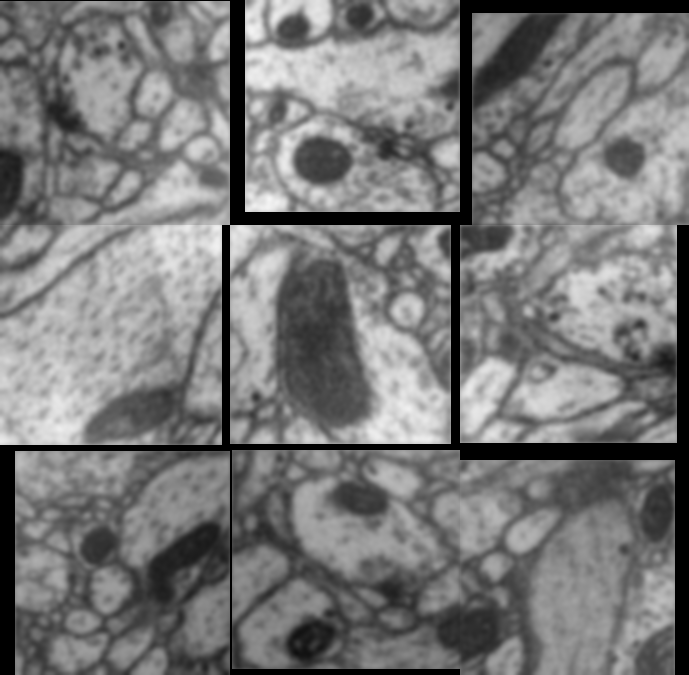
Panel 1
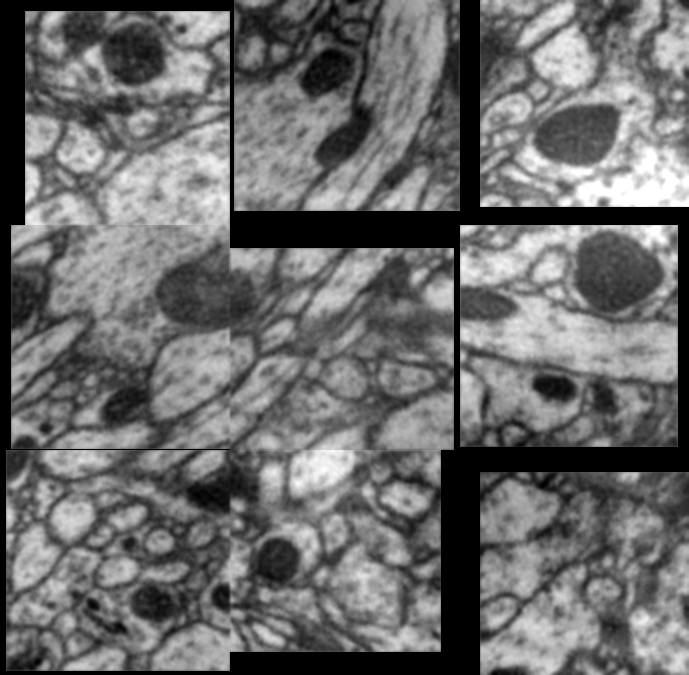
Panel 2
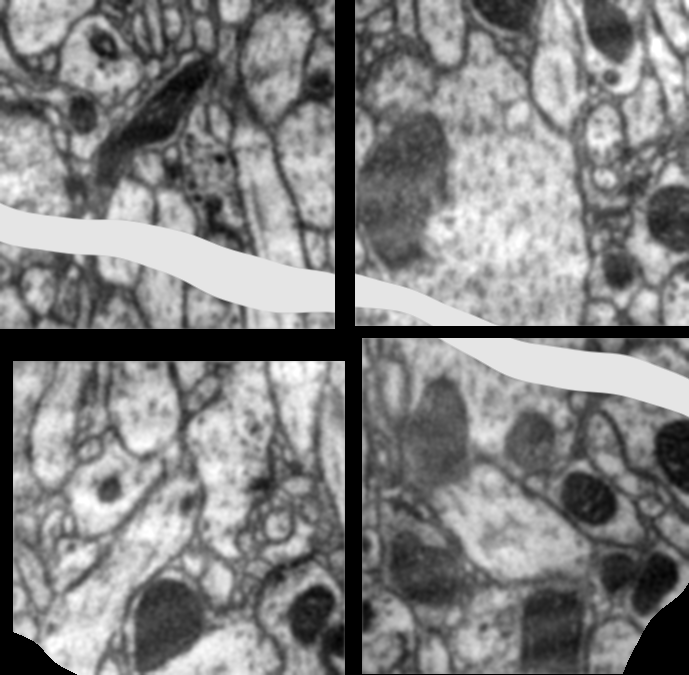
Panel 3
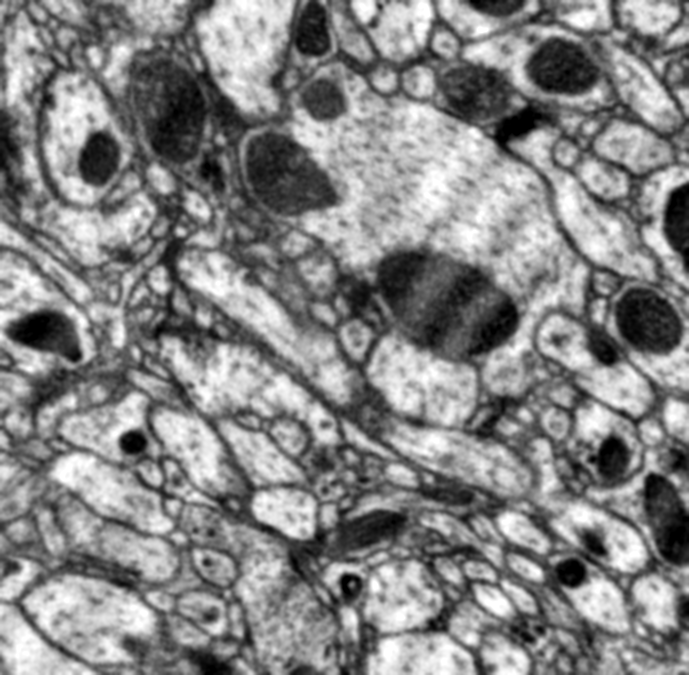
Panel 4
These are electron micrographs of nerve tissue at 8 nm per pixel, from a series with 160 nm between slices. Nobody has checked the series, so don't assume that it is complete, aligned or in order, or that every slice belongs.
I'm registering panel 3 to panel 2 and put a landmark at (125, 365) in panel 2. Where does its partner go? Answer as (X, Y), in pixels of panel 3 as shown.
(373, 67)

